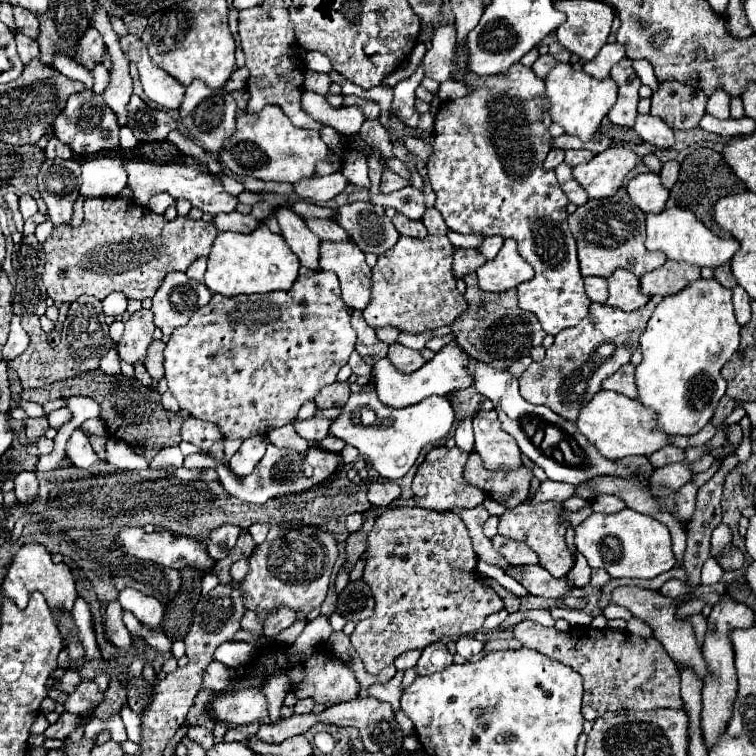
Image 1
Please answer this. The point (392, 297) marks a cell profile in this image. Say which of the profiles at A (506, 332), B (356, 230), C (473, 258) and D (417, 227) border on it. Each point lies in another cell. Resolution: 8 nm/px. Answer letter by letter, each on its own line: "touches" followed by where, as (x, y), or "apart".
A: touches (462, 311)
B: touches (390, 247)
C: touches (451, 265)
D: touches (418, 237)

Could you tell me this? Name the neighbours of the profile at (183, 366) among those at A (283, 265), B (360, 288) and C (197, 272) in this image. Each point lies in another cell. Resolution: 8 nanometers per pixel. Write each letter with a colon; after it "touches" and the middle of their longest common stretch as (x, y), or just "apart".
A: touches (257, 293)
B: touches (339, 285)
C: apart

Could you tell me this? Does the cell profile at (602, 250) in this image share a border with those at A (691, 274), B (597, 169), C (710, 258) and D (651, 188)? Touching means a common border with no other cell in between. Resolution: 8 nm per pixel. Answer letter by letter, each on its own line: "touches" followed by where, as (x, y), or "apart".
A: touches (654, 269)
B: touches (605, 196)
C: touches (645, 240)
D: touches (633, 202)

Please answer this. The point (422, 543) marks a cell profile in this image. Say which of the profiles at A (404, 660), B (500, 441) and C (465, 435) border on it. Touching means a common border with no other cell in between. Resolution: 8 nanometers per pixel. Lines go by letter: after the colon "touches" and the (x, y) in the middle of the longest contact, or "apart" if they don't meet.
A: touches (407, 651)
B: apart
C: apart

